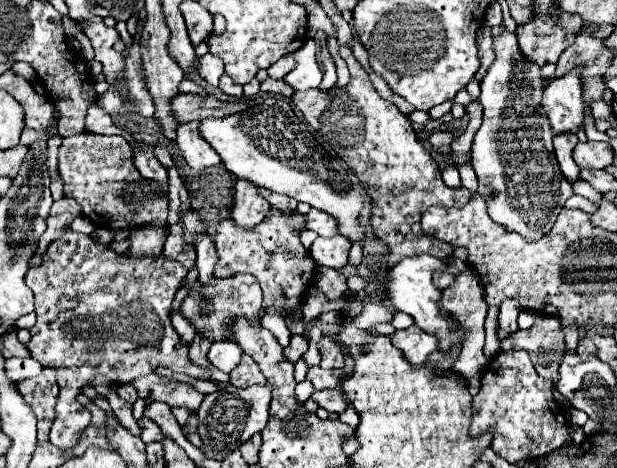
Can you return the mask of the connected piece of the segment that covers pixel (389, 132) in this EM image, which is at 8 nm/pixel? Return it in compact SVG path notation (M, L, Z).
M341 47L339 55L345 59L347 67L351 69L351 81L347 87L335 87L329 93L327 91L319 91L319 89L311 89L311 91L303 91L299 95L293 95L293 103L295 107L303 113L303 117L307 119L307 123L323 137L329 139L329 145L335 149L335 153L347 163L349 169L355 171L355 175L359 175L359 181L363 183L363 187L367 187L367 195L371 199L371 203L375 205L371 209L371 227L373 233L383 239L389 245L389 257L387 263L393 267L395 263L399 263L405 257L413 257L413 255L433 255L439 259L449 259L453 255L453 245L449 243L439 243L433 237L425 235L421 229L421 215L431 207L465 207L467 199L471 197L469 191L465 189L451 189L443 183L441 179L441 169L439 165L433 161L433 157L423 149L423 145L417 141L415 131L411 127L411 121L407 119L407 115L403 115L397 105L385 101L375 87L369 81L369 75L365 73L365 69L359 65L359 61L353 57L351 49Z

